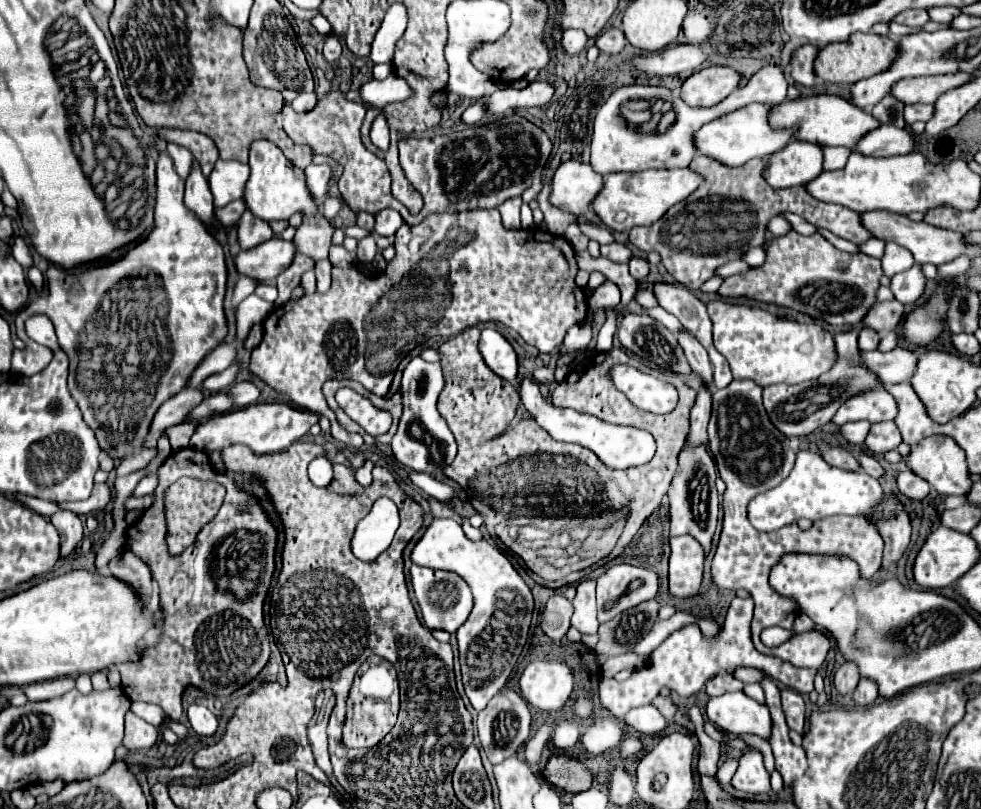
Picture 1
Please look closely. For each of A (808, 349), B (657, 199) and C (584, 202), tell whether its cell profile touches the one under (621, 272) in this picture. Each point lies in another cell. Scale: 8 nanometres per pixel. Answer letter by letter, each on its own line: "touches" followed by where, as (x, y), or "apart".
A: apart
B: apart
C: apart

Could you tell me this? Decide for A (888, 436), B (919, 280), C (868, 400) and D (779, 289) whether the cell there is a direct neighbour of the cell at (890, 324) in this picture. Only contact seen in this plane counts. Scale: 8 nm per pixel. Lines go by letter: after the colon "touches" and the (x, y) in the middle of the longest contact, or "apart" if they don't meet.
A: apart
B: touches (902, 303)
C: apart
D: touches (866, 314)

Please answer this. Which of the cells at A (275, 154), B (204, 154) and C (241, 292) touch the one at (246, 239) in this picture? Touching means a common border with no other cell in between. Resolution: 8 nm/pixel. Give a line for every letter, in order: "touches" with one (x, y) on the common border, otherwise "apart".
A: touches (257, 216)
B: apart
C: apart

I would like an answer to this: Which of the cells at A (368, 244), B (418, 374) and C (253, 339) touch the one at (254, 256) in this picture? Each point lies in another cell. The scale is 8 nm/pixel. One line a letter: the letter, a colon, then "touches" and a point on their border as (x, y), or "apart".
A: apart
B: apart
C: apart

